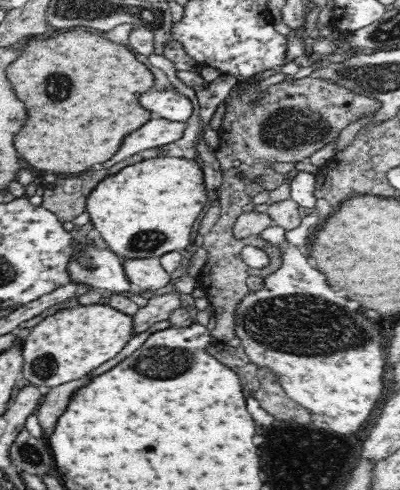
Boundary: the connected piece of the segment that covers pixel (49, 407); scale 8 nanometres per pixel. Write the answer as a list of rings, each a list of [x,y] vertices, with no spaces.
[[[81,378],[81,380],[73,380],[69,384],[51,388],[43,398],[43,404],[39,404],[39,410],[36,410],[38,423],[41,424],[45,436],[49,436],[55,430],[55,424],[59,420],[59,416],[65,412],[73,392],[77,392],[81,386],[85,386],[89,382],[89,378]]]

